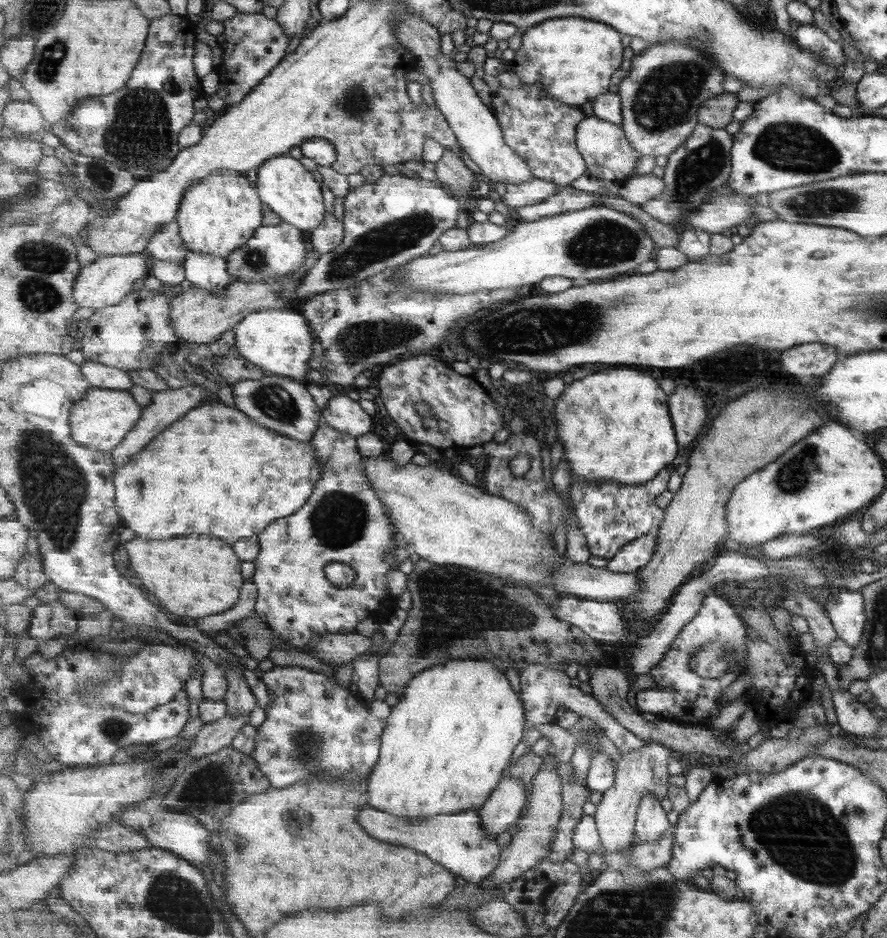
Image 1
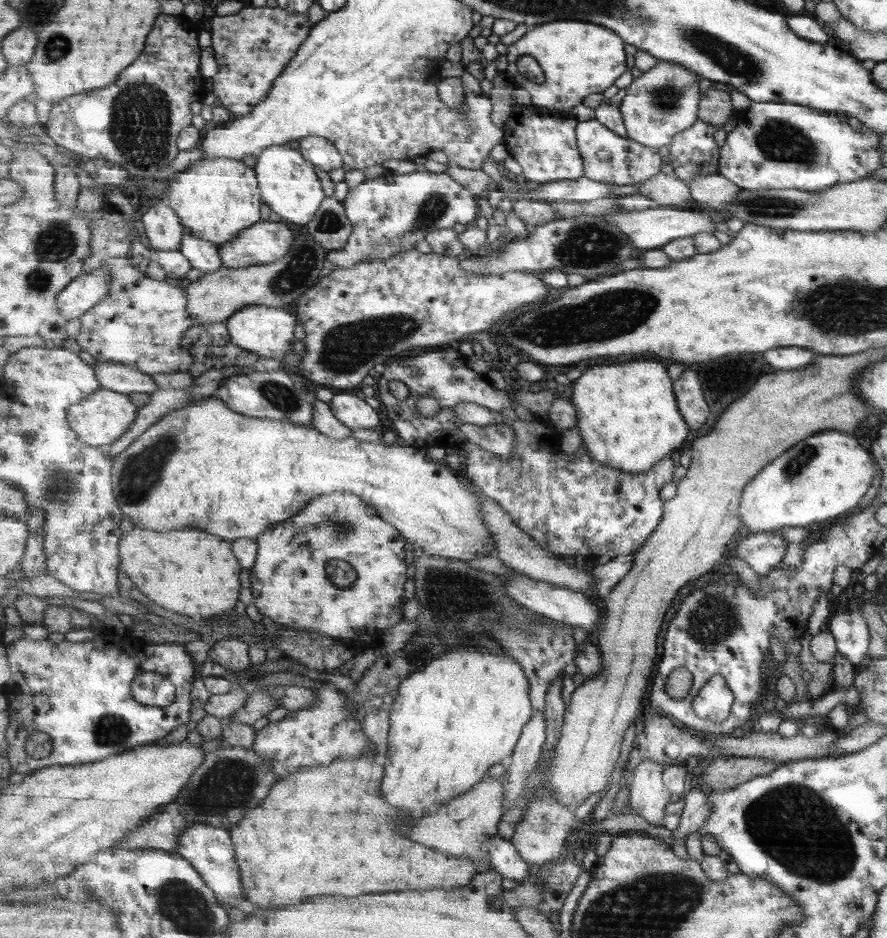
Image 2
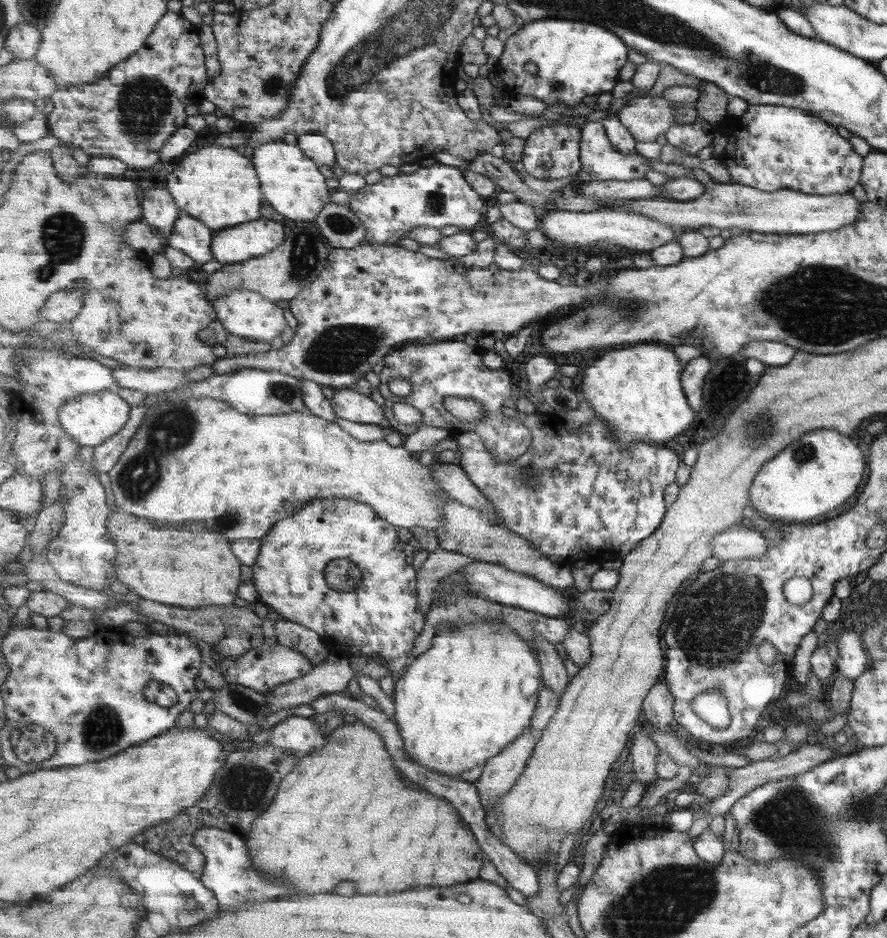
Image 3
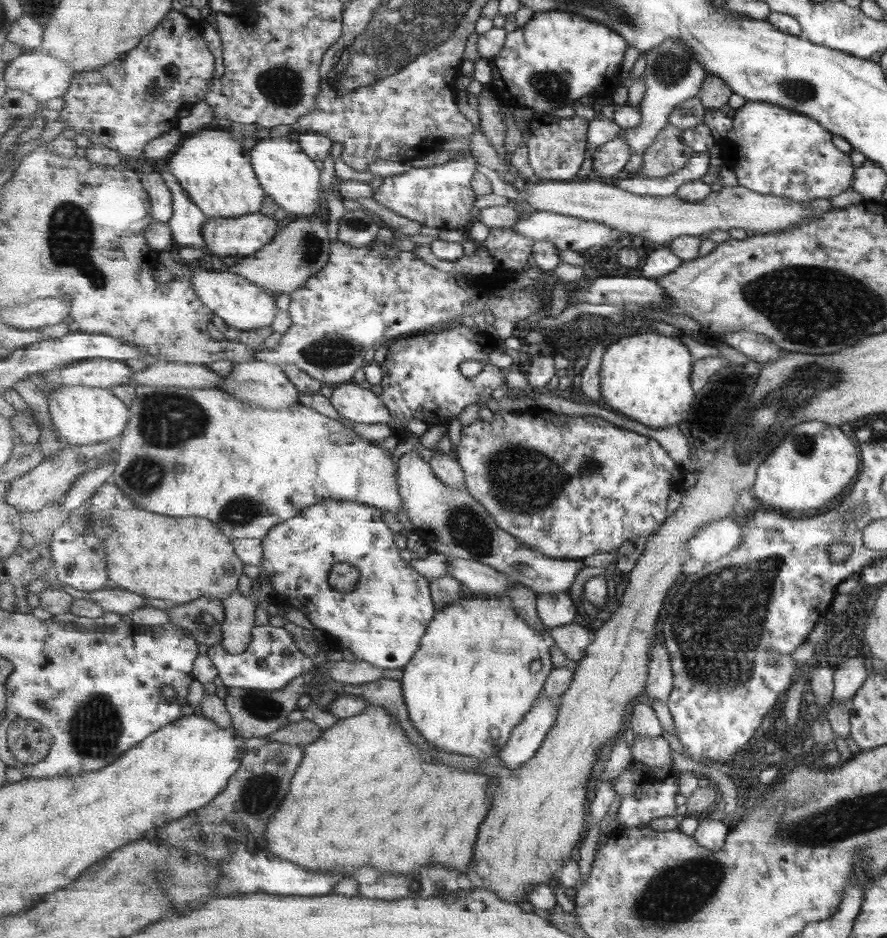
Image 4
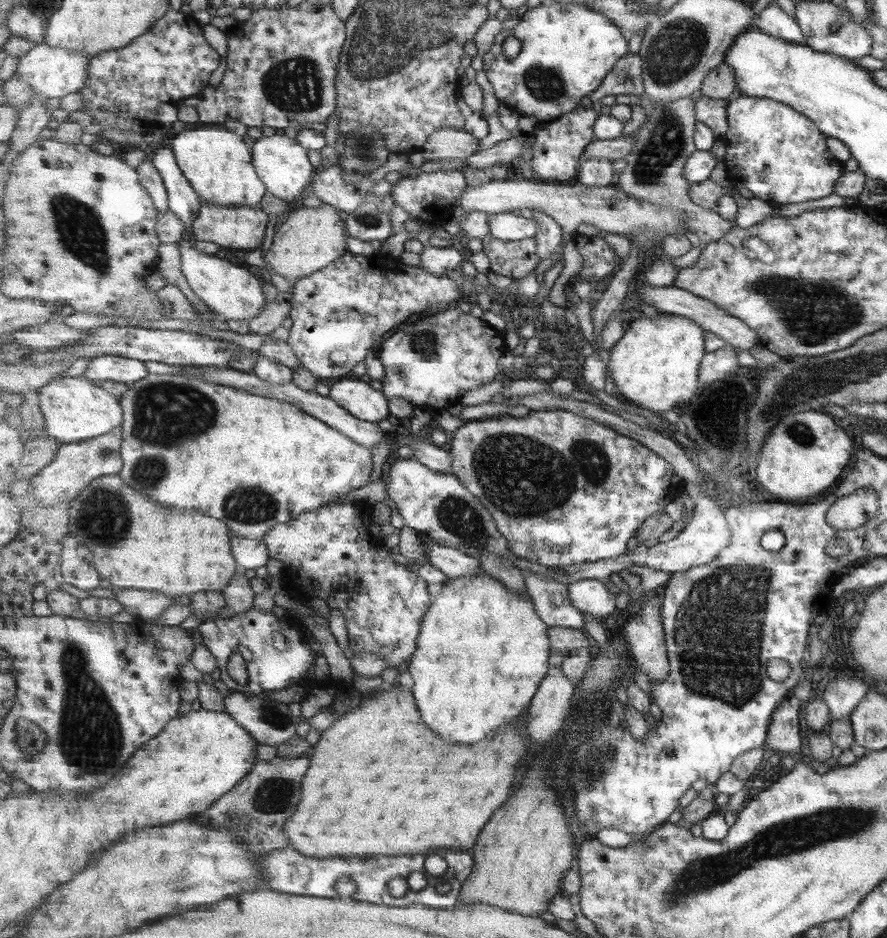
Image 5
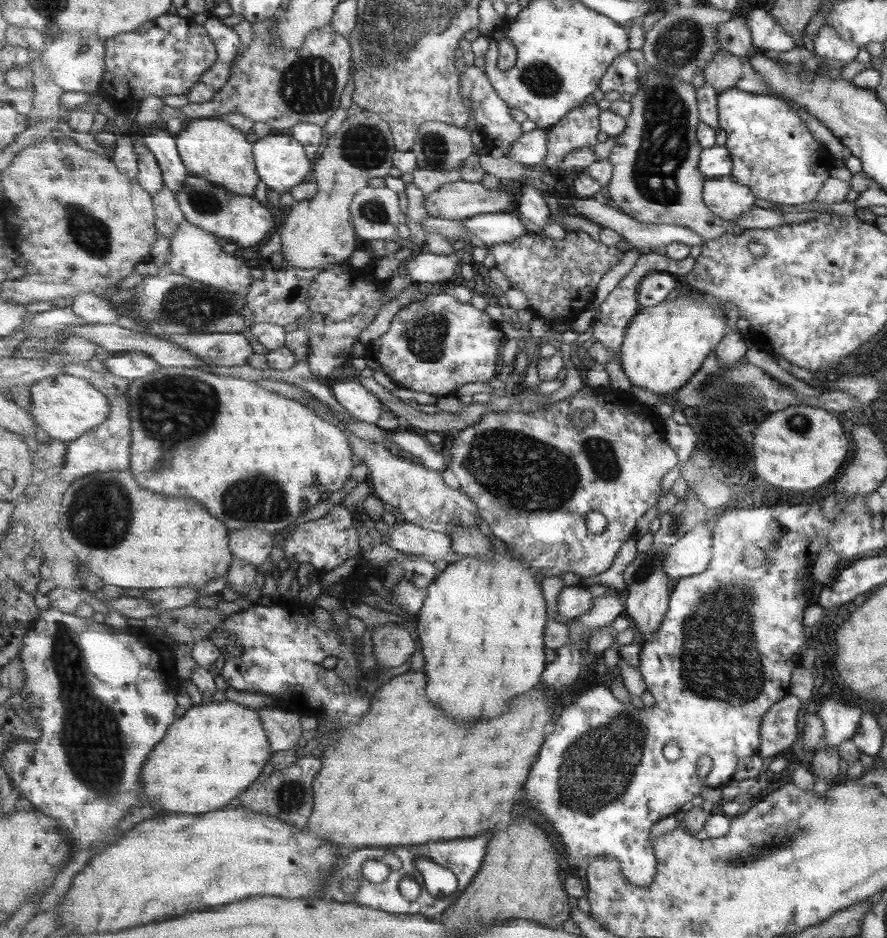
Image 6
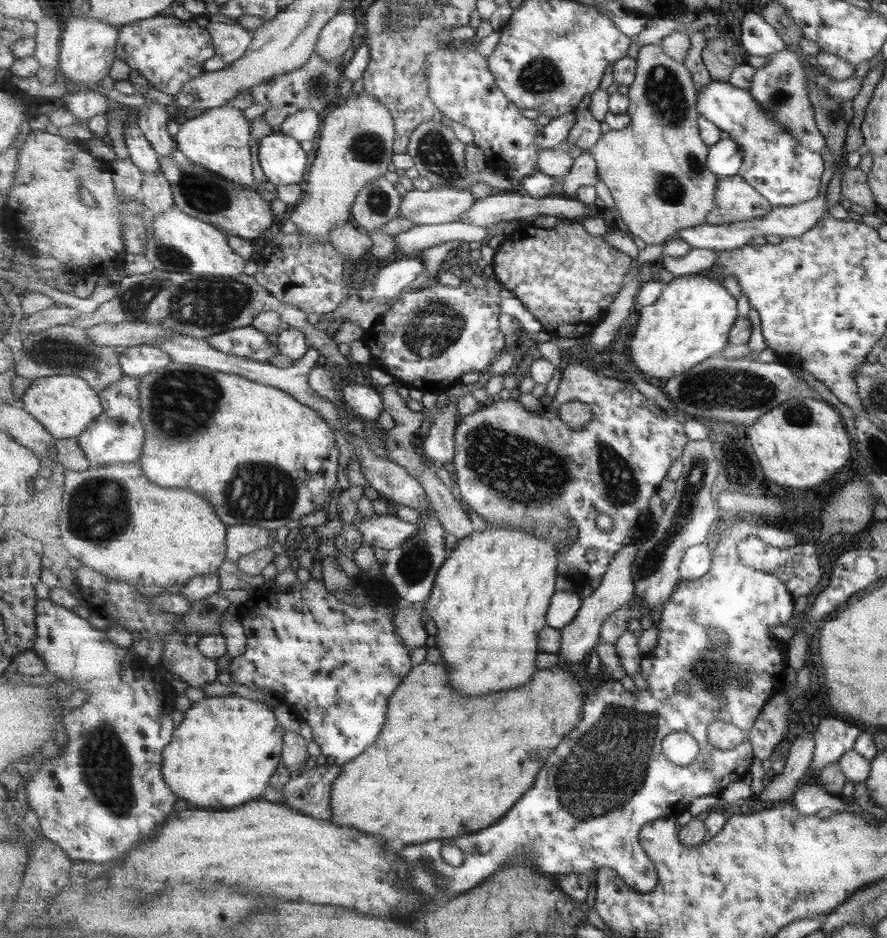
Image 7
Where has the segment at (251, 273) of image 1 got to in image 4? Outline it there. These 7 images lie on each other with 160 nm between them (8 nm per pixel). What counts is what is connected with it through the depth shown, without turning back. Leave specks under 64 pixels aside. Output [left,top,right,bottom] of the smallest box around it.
[203,213,279,259]

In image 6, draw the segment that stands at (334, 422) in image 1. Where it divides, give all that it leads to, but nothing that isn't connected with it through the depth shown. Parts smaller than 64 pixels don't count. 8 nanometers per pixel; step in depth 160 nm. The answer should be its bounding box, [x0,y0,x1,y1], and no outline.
[331,379,385,425]

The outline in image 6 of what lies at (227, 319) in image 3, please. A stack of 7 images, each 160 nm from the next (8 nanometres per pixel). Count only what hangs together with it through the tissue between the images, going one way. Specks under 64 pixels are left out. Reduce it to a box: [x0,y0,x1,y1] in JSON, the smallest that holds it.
[167,219,254,295]

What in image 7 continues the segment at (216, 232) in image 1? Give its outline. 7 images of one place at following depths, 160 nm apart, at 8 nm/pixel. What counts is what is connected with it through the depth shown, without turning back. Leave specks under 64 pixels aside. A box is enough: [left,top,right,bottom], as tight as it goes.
[174,107,254,188]

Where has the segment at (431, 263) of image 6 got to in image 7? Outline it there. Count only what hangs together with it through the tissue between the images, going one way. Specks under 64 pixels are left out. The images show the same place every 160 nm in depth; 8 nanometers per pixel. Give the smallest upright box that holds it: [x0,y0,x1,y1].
[373,256,425,303]

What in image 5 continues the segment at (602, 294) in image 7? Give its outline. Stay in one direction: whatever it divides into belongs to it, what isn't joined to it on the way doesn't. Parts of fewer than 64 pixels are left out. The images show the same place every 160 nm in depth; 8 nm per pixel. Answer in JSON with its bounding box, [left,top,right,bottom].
[483,233,620,283]

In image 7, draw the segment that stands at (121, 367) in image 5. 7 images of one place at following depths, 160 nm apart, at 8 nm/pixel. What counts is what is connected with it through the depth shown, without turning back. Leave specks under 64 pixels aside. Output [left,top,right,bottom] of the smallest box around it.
[119,344,172,379]

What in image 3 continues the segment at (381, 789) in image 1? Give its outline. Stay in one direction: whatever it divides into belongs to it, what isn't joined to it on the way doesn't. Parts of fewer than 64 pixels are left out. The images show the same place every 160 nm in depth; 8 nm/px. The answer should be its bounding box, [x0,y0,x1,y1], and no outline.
[393,621,546,778]

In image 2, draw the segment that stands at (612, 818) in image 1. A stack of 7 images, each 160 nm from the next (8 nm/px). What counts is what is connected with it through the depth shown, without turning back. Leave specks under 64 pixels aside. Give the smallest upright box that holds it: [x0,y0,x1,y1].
[614,714,721,813]

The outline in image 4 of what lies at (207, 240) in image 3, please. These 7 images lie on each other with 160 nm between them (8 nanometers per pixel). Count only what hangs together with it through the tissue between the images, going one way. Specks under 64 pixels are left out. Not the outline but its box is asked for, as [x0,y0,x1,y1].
[162,164,208,248]

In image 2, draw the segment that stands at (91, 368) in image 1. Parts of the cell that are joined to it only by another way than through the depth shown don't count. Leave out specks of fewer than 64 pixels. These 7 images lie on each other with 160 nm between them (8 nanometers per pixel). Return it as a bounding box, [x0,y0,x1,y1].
[94,362,160,395]

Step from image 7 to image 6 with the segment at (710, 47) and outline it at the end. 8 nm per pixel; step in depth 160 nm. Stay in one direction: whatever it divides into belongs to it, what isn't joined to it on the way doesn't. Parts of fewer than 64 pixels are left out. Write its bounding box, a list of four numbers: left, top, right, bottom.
[701,49,746,93]

